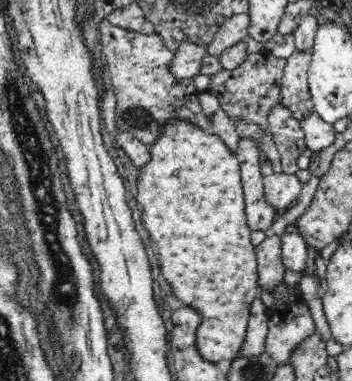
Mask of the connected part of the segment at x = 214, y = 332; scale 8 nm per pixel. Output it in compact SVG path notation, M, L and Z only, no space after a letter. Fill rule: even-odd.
M172 119L165 126L165 131L158 135L150 148L150 161L139 167L139 173L136 174L137 181L133 183L136 190L136 202L142 208L142 224L148 230L152 242L156 242L158 248L158 268L164 276L164 280L172 286L172 292L176 298L180 298L185 306L195 308L201 315L202 320L196 331L195 341L197 342L197 349L204 361L210 363L218 363L221 360L234 360L242 348L246 336L246 329L248 328L248 319L250 316L250 305L253 303L254 297L260 294L258 267L256 264L255 246L250 241L251 229L246 223L246 213L243 194L243 186L240 176L240 165L236 154L230 152L226 147L226 143L212 131L194 125L194 123L185 119Z

